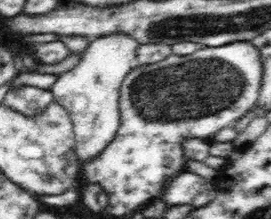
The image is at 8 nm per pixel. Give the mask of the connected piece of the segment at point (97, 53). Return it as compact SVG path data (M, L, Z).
M110 33L92 38L78 65L58 75L51 87L53 98L66 108L75 133L75 152L79 163L98 157L110 145L120 125L120 95L124 77L139 66L136 49L139 43L125 33Z

